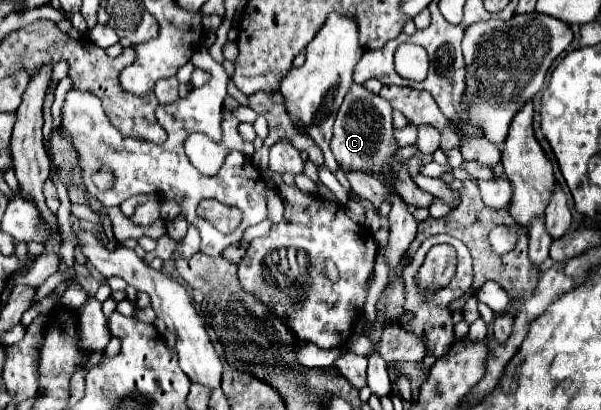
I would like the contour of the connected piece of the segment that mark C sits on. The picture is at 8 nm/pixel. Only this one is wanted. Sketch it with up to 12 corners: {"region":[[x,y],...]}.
{"region":[[354,83],[334,121],[348,171],[390,179],[408,205],[434,197],[396,161],[392,105]]}

